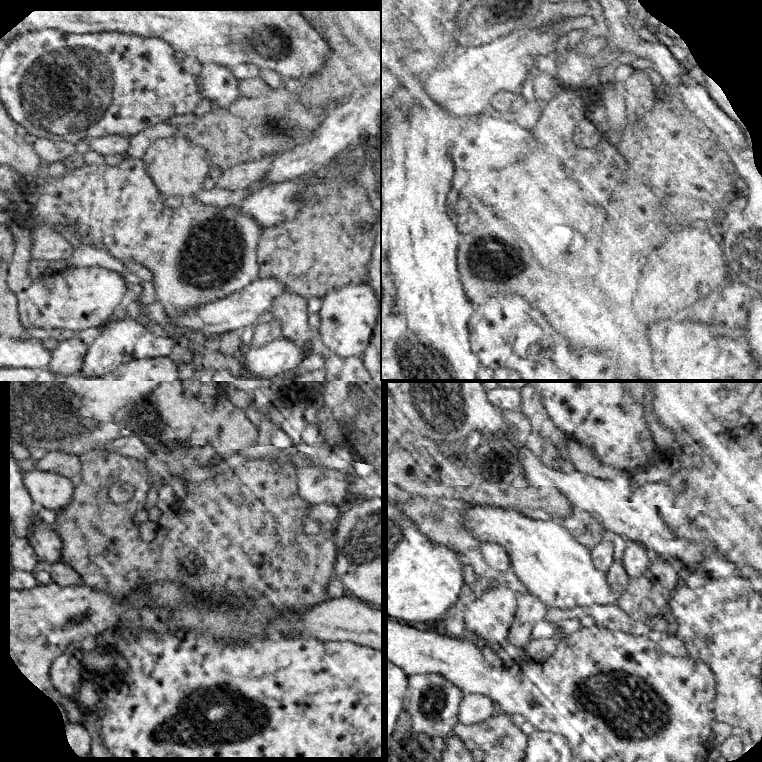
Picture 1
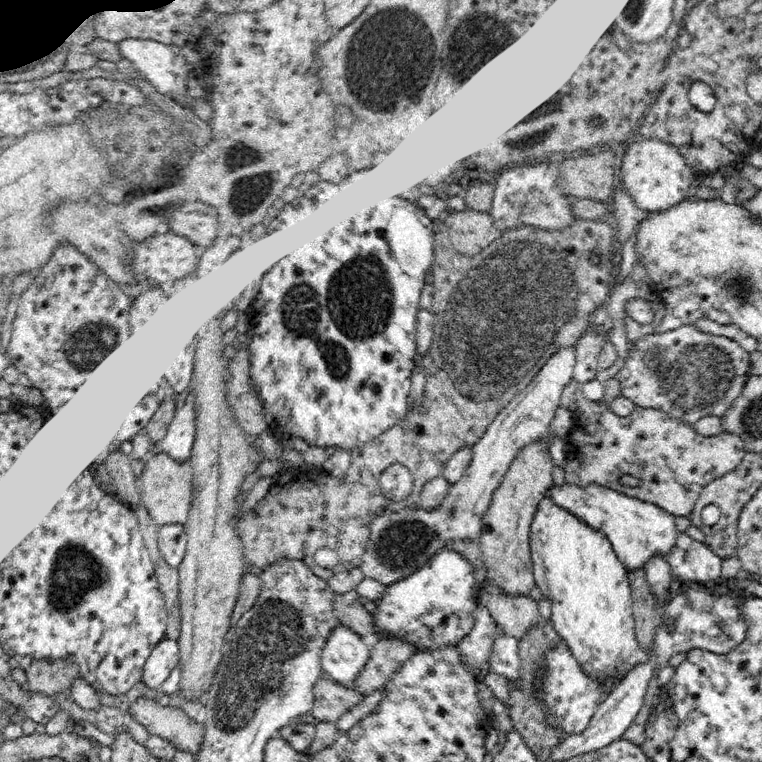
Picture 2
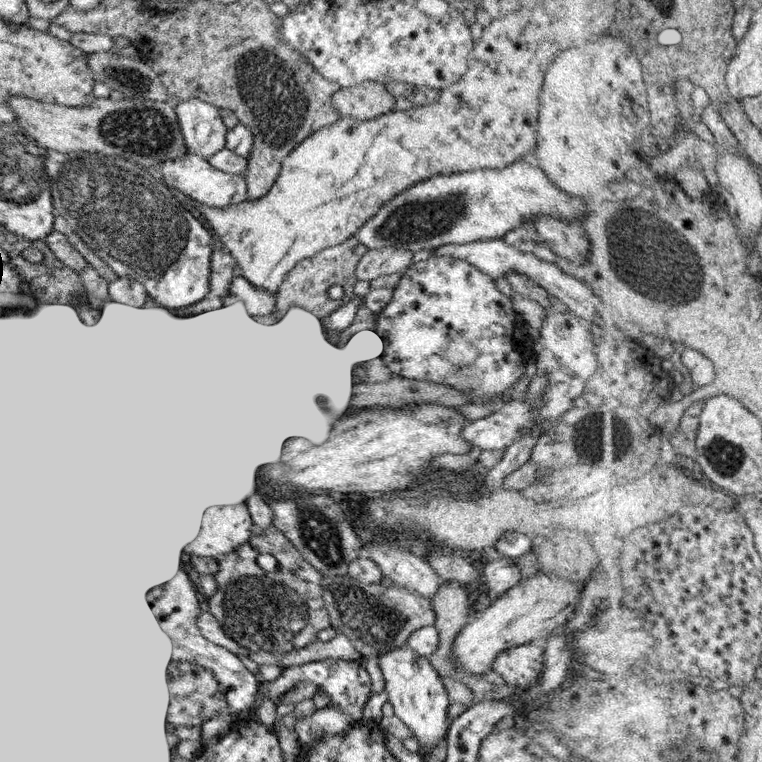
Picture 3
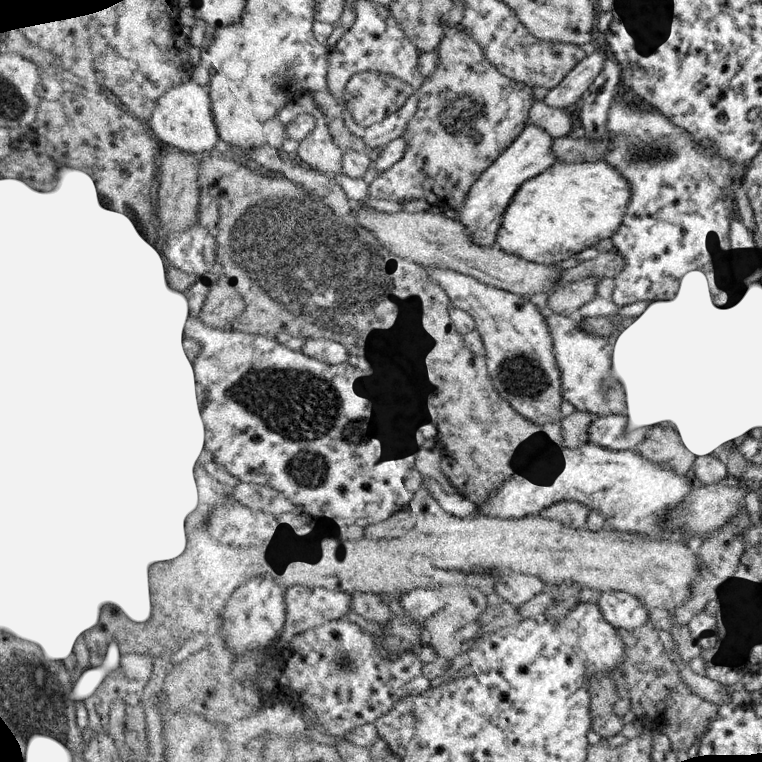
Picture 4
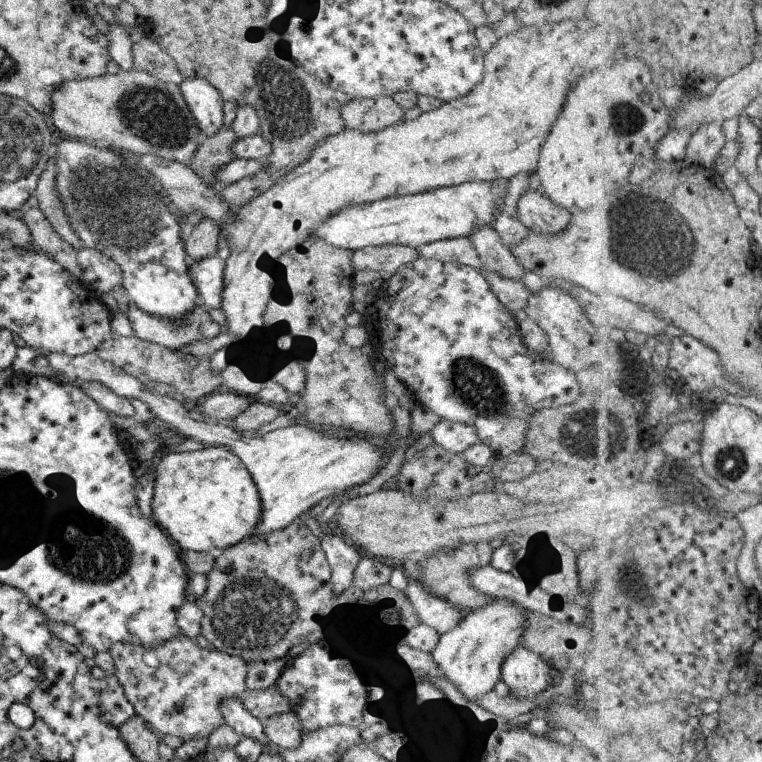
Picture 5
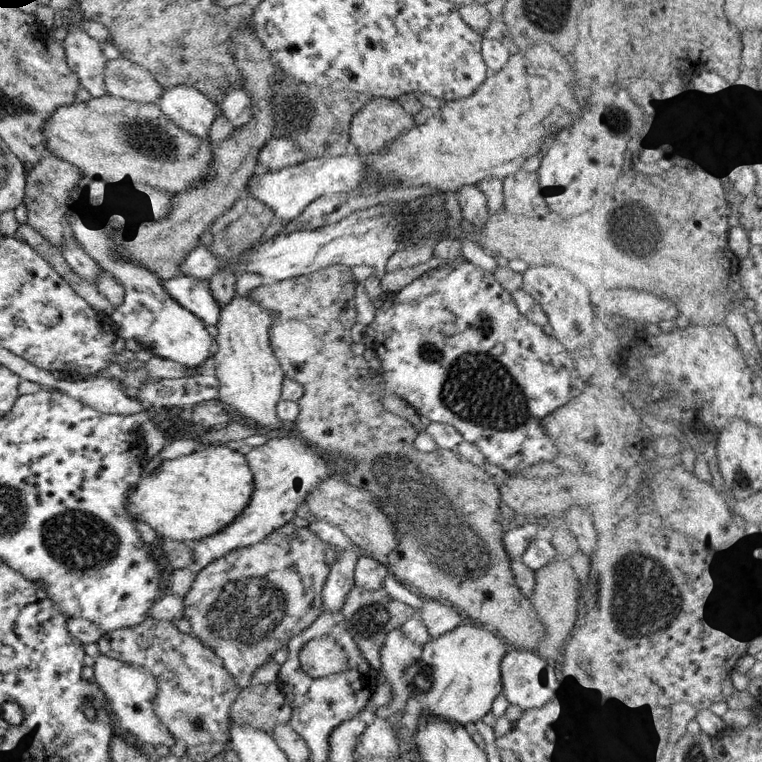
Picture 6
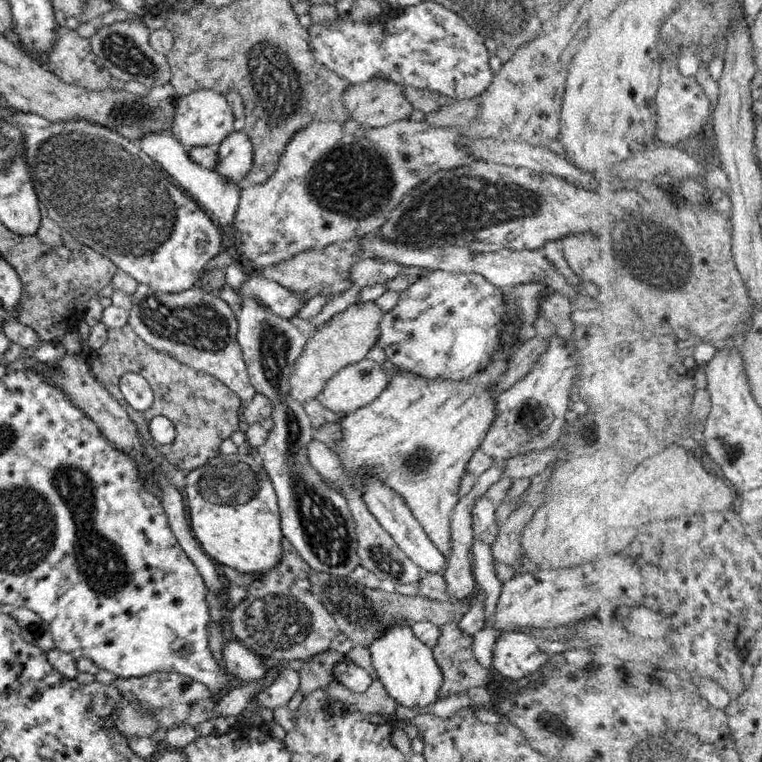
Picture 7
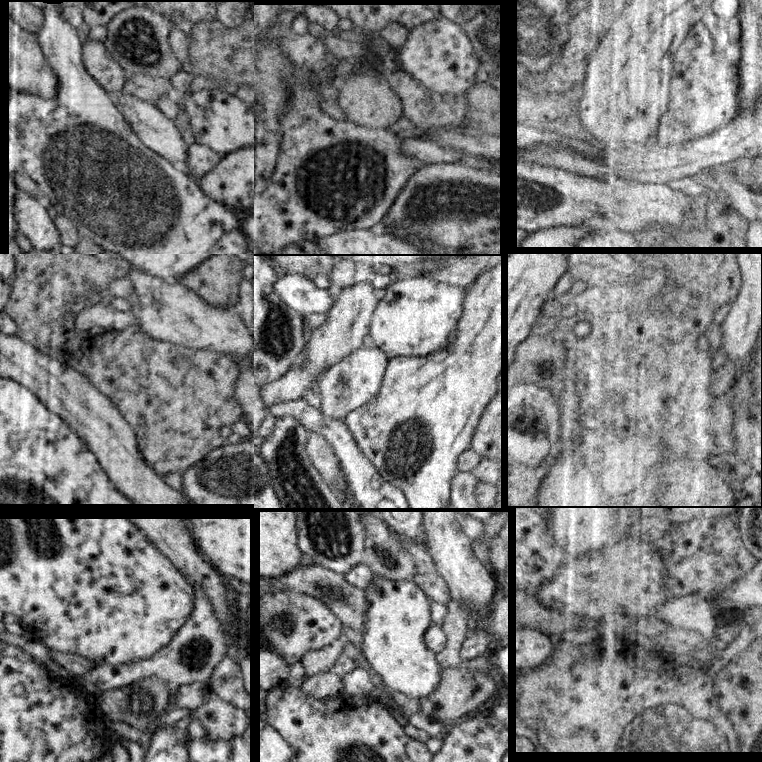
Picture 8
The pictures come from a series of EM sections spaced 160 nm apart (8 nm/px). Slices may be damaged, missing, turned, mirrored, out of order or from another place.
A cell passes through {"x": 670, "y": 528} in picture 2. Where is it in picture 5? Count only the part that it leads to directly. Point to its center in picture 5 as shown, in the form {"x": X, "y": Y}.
{"x": 293, "y": 469}

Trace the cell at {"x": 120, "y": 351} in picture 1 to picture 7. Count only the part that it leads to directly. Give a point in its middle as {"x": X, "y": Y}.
{"x": 235, "y": 161}

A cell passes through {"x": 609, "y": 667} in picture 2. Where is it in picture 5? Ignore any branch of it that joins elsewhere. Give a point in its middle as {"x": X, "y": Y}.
{"x": 203, "y": 499}

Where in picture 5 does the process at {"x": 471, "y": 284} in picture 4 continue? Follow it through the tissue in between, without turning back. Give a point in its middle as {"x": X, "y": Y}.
{"x": 496, "y": 131}

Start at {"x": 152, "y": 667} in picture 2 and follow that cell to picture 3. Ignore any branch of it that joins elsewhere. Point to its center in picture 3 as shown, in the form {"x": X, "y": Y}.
{"x": 200, "y": 123}

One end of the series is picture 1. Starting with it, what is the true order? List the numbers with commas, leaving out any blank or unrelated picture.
1, 8, 7, 3, 5, 6, 4, 2

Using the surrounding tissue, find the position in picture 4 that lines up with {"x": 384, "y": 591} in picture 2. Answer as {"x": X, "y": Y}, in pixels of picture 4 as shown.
{"x": 569, "y": 395}

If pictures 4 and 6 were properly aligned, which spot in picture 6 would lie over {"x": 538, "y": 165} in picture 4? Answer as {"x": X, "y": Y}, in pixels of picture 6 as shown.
{"x": 182, "y": 543}

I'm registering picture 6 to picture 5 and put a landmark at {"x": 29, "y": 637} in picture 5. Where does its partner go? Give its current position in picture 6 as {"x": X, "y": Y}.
{"x": 25, "y": 635}

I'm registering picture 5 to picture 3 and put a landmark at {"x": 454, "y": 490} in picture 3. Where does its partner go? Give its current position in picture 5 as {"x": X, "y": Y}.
{"x": 441, "y": 488}

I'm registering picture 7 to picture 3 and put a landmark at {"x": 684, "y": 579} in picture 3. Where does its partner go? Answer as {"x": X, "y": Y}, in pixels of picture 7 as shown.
{"x": 678, "y": 583}

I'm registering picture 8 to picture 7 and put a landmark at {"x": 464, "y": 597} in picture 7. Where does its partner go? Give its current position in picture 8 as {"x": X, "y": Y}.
{"x": 476, "y": 601}

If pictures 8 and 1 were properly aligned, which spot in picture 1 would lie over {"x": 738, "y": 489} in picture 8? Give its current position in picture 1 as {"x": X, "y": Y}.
{"x": 714, "y": 231}

